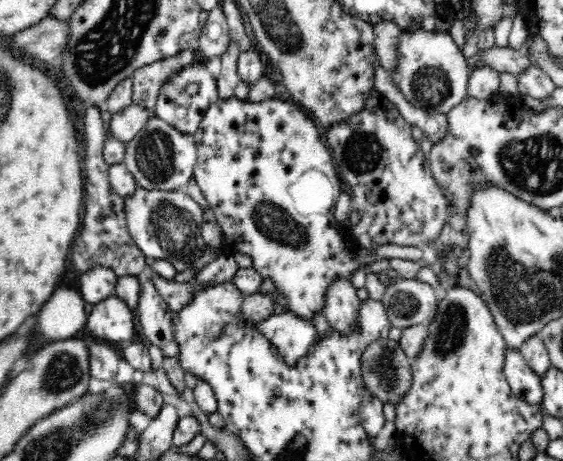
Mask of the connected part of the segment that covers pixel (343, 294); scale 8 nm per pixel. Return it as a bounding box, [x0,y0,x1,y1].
[324,278,360,332]

